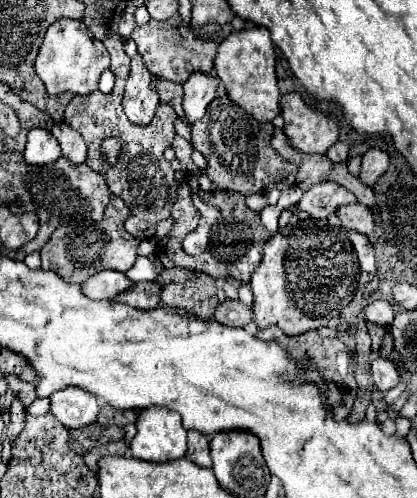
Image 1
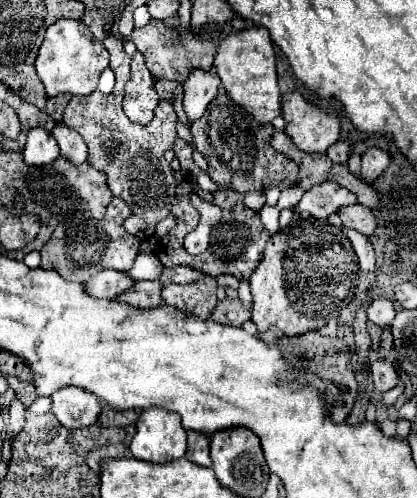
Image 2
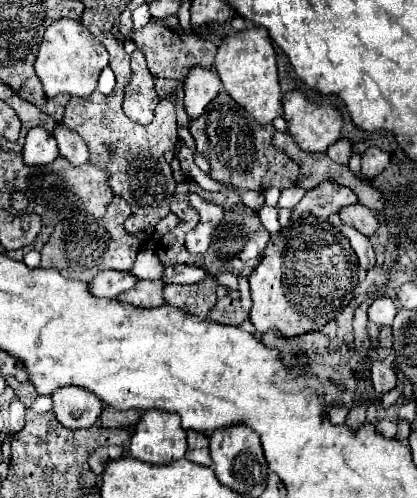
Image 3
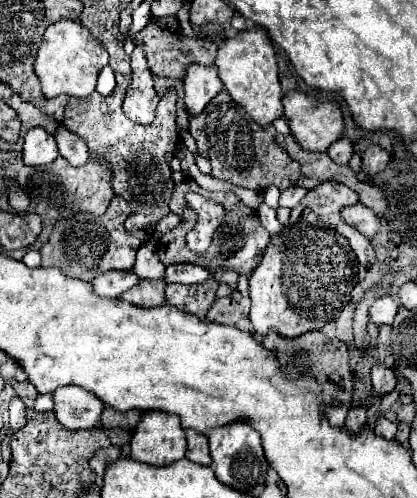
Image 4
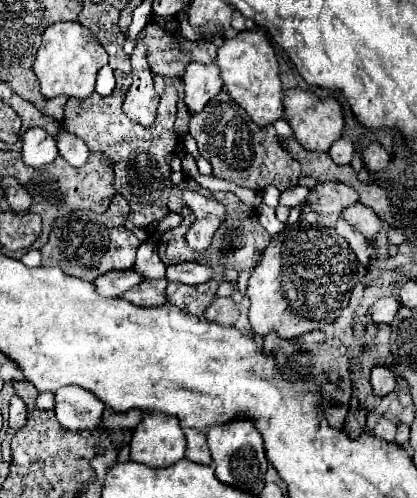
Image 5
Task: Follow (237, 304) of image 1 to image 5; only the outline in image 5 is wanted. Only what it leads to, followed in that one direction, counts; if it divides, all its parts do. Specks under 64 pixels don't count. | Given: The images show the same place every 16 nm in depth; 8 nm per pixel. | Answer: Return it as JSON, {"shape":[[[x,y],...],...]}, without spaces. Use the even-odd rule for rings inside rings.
{"shape":[[[216,298],[206,310],[206,318],[210,322],[224,324],[224,326],[234,326],[238,316],[240,312],[236,310],[236,306],[230,306],[230,298]]]}

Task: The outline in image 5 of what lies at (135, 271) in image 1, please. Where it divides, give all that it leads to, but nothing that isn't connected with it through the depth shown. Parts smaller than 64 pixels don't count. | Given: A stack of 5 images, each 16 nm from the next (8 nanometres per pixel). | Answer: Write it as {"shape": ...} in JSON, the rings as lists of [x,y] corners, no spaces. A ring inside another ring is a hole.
{"shape":[[[142,242],[142,246],[138,248],[134,270],[142,278],[164,278],[166,266],[160,262],[157,244],[154,244],[154,242]]]}

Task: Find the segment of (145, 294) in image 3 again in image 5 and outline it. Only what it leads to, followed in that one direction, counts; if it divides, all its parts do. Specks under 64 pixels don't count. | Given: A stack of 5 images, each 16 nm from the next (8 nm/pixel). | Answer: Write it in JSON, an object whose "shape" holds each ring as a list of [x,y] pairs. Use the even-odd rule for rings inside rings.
{"shape":[[[166,278],[160,280],[142,280],[136,288],[124,292],[120,298],[128,300],[136,306],[144,306],[144,308],[152,308],[152,306],[164,306],[166,304]]]}

